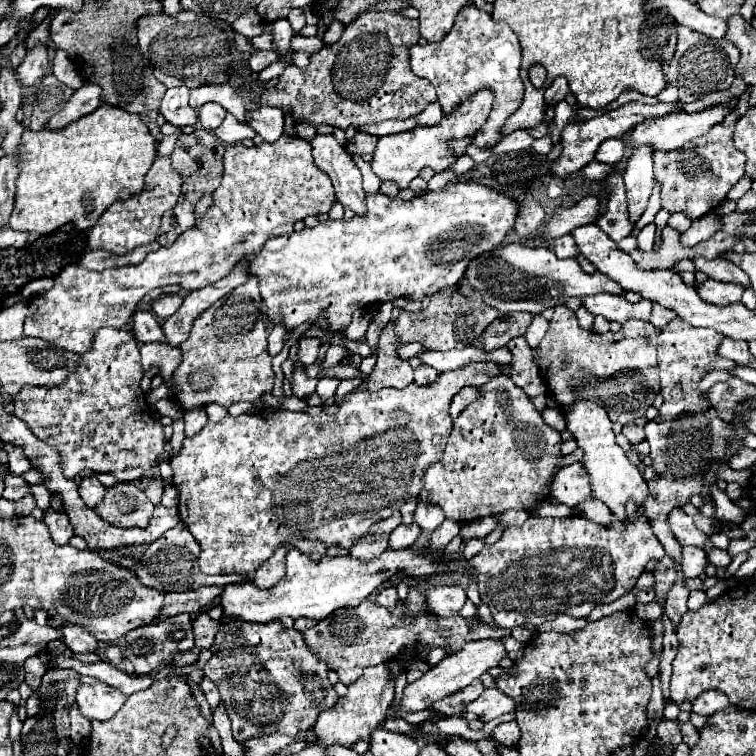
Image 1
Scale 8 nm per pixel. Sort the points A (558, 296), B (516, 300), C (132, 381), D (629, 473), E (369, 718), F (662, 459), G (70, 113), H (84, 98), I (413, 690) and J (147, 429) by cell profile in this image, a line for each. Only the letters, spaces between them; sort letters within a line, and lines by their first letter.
A B
C J
D
E
F
G H
I

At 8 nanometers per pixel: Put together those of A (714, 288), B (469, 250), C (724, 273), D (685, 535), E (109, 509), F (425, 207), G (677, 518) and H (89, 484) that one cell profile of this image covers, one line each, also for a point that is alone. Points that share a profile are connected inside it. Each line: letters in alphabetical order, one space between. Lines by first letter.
A
B F
C
D G
E
H

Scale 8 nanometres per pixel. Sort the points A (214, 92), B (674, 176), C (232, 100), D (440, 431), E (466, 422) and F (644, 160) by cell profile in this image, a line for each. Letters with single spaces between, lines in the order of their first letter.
A C
B
D
E
F

